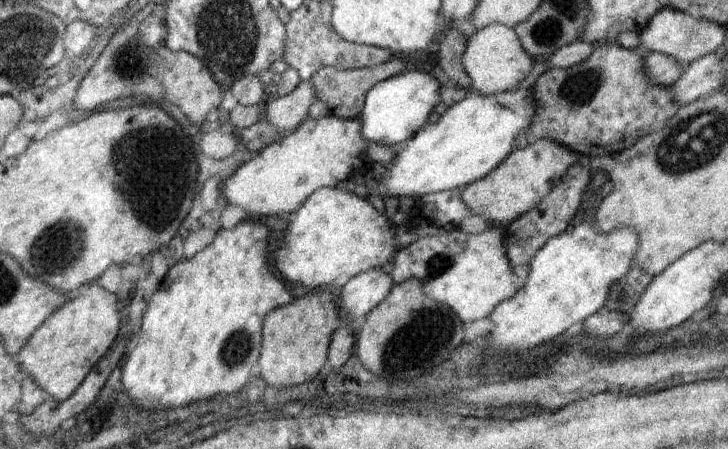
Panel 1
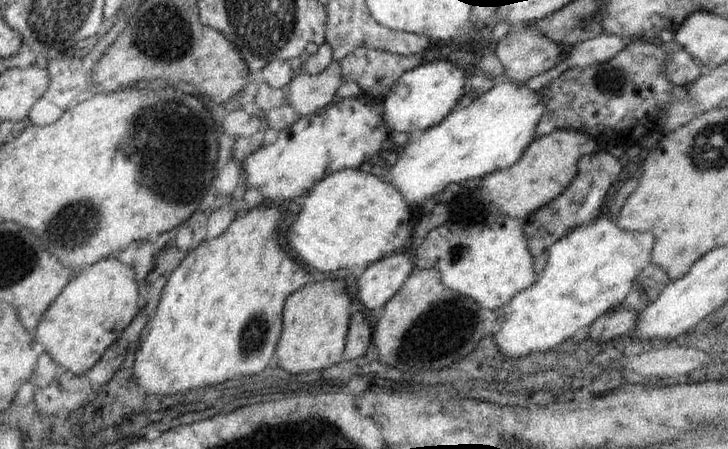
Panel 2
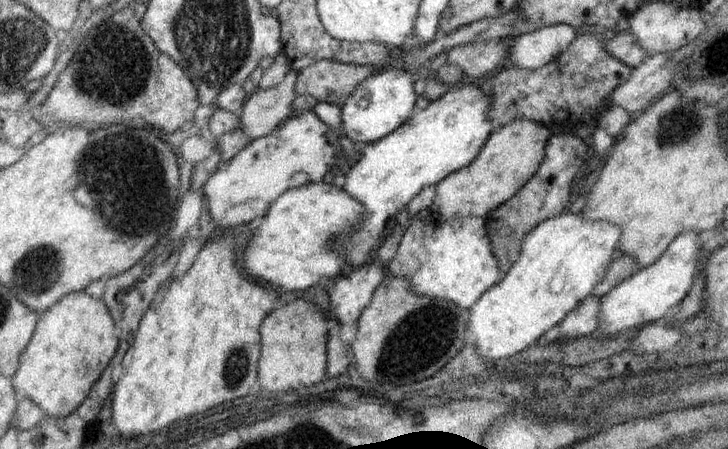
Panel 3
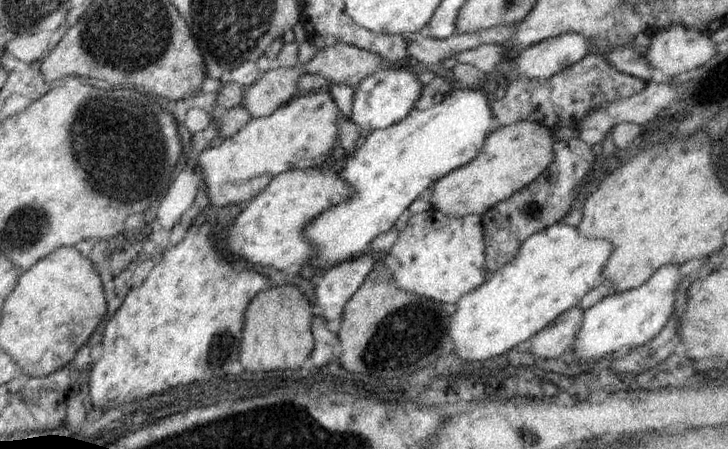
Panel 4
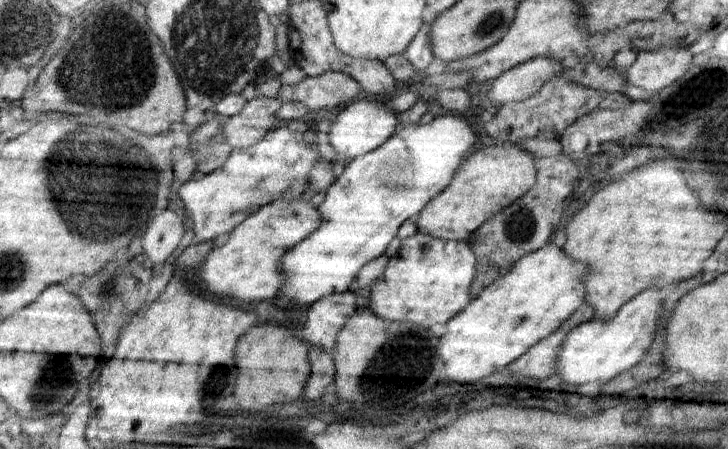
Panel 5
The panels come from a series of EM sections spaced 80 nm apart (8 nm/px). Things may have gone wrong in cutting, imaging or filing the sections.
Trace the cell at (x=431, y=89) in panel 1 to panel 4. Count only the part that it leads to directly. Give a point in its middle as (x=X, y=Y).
(x=387, y=96)

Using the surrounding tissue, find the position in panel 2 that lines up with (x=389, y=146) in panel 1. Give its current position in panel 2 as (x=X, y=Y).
(x=422, y=130)

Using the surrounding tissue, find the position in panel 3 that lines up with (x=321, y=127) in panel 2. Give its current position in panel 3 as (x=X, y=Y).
(x=287, y=141)

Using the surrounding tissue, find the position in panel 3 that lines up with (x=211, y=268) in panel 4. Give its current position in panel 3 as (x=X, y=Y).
(x=215, y=298)

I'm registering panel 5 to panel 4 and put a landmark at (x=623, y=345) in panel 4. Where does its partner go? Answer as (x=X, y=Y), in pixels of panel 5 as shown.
(x=622, y=359)

